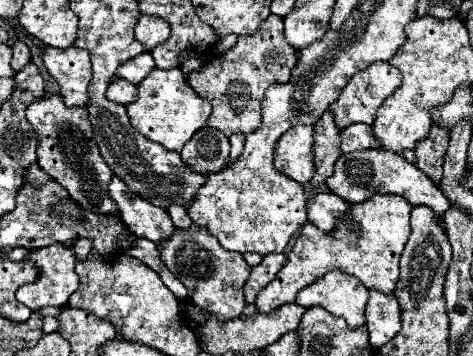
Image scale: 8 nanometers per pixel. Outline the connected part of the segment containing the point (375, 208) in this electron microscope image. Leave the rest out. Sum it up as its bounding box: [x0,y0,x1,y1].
[257,195,413,315]

